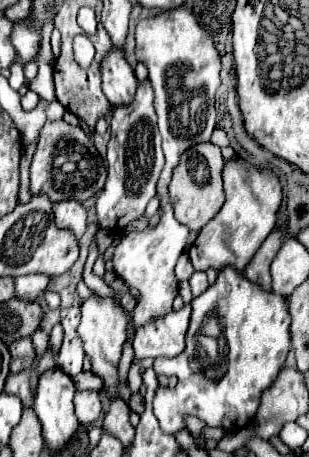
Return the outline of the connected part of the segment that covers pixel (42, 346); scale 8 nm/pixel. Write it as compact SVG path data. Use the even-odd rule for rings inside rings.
M39 327L32 334L31 338L37 355L34 359L34 362L36 362L36 360L38 360L38 357L44 354L44 352L46 352L48 349L49 335L44 332L41 327Z

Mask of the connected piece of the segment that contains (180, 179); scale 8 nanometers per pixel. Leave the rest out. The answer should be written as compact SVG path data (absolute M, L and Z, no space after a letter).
M204 142L204 144L196 144L194 148L194 154L200 154L206 164L208 164L208 170L210 170L210 178L206 184L198 186L194 184L192 176L190 176L189 169L189 159L190 154L184 154L180 160L180 163L173 170L172 180L170 180L170 186L168 186L168 196L170 196L170 202L172 202L172 208L174 208L174 214L176 218L188 226L191 231L200 232L200 228L210 222L218 210L222 208L224 204L224 190L222 190L222 164L224 164L224 158L220 154L220 148L210 144L210 142Z

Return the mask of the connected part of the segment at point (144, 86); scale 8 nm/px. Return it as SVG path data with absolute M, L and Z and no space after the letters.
M150 80L138 82L136 96L126 106L114 106L112 120L110 120L110 132L112 138L108 142L108 180L106 186L96 200L98 220L100 228L110 232L122 232L128 222L144 214L148 202L156 194L156 182L160 176L160 170L164 166L164 154L160 148L160 136L154 132L156 124L156 112L152 106L154 94Z

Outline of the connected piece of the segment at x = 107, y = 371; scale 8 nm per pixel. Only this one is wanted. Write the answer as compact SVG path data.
M92 296L86 302L82 302L82 320L78 326L78 334L84 342L84 352L92 360L92 372L104 378L106 386L110 388L110 396L120 394L126 402L130 400L128 386L118 386L118 362L122 356L122 346L128 338L128 316L120 308L120 304L114 298L102 298L102 296Z

